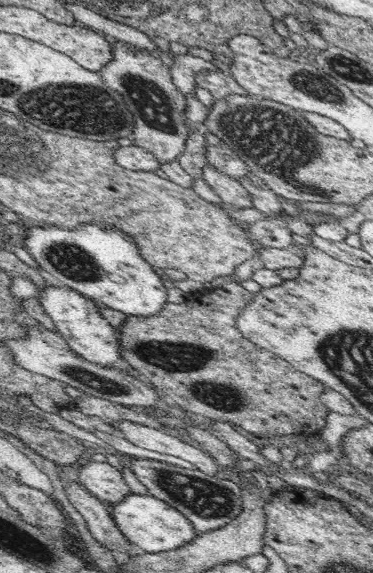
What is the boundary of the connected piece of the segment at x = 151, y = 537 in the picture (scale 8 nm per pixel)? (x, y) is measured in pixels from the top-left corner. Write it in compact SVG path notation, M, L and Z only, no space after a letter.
M140 494L127 495L110 509L111 517L120 529L120 532L140 552L160 553L172 551L197 537L198 531L192 526L190 520L166 502L154 496L140 496Z

